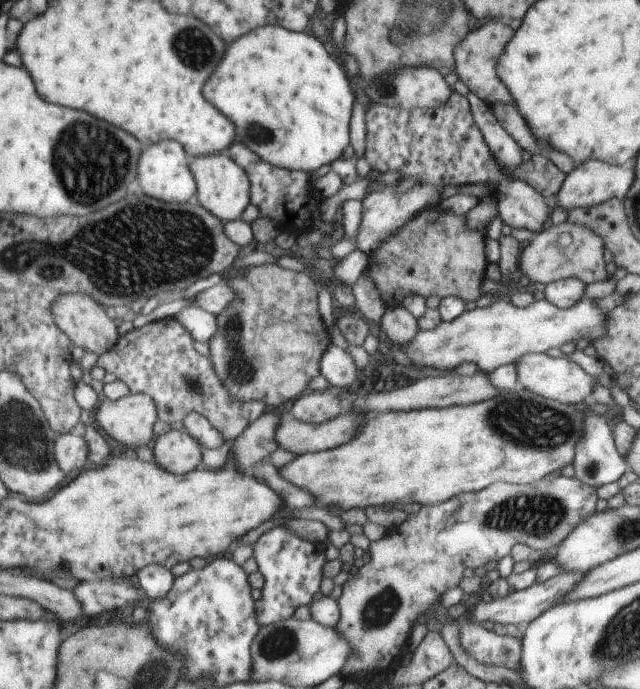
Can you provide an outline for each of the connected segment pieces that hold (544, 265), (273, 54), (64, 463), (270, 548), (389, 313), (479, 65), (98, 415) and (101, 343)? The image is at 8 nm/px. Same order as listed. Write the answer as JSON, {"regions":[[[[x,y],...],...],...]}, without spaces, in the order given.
{"regions":[[[[565,221],[535,233],[534,238],[523,245],[518,258],[518,270],[528,277],[532,289],[536,283],[550,284],[568,277],[580,278],[586,285],[608,280],[604,261],[604,242],[602,238],[586,226],[570,224]]],[[[262,26],[252,30],[228,46],[216,76],[212,74],[204,86],[206,98],[232,120],[236,128],[236,142],[251,148],[252,152],[273,167],[314,173],[321,166],[331,166],[350,146],[349,118],[356,94],[352,92],[344,66],[334,60],[321,40],[304,32],[290,32],[280,26]]],[[[60,434],[54,438],[54,458],[64,474],[78,472],[88,463],[88,444],[80,434]]],[[[276,526],[256,540],[253,556],[264,578],[262,597],[254,602],[261,627],[292,618],[299,606],[313,602],[323,579],[322,568],[327,562],[324,545],[302,540],[294,532],[288,532],[288,528]]],[[[391,305],[381,316],[380,328],[388,336],[394,347],[408,344],[419,331],[417,318],[414,318],[406,308]]],[[[495,19],[477,30],[469,32],[464,40],[460,44],[456,44],[456,48],[454,48],[454,73],[458,76],[458,80],[464,82],[480,100],[484,100],[489,104],[504,102],[504,104],[514,105],[514,98],[510,96],[508,88],[500,82],[498,72],[496,72],[498,56],[504,52],[506,44],[514,36],[514,32],[515,30],[512,30],[505,21]]],[[[131,392],[128,396],[111,401],[101,397],[98,408],[93,411],[94,424],[99,426],[104,433],[115,441],[122,443],[128,448],[134,449],[139,446],[147,446],[154,436],[154,424],[159,418],[159,409],[156,408],[155,400],[147,394]]],[[[80,292],[64,294],[64,296],[60,296],[59,299],[52,302],[50,312],[58,328],[66,336],[71,337],[76,346],[80,346],[85,351],[103,355],[111,351],[115,344],[119,342],[116,324],[108,318],[108,314],[104,312],[100,303],[87,294]]]]}

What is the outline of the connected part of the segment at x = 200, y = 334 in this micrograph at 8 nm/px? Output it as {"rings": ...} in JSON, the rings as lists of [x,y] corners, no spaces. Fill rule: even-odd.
{"rings":[[[193,304],[176,313],[176,320],[190,332],[198,342],[208,342],[218,332],[216,315],[198,308]]]}

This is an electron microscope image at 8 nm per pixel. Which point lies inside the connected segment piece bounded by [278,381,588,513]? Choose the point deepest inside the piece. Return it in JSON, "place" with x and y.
{"place":[427,456]}

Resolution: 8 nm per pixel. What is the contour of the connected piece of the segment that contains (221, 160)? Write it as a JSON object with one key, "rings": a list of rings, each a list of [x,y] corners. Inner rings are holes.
{"rings":[[[227,152],[191,157],[188,168],[191,168],[192,176],[195,176],[198,185],[196,192],[198,205],[223,222],[240,219],[246,206],[251,203],[250,179],[247,172],[240,168]]]}

